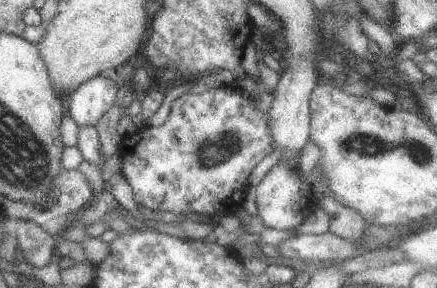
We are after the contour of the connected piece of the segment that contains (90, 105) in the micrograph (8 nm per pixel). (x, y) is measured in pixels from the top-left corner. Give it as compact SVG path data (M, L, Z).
M100 75L80 83L65 99L64 112L78 127L93 127L114 102L119 82Z

